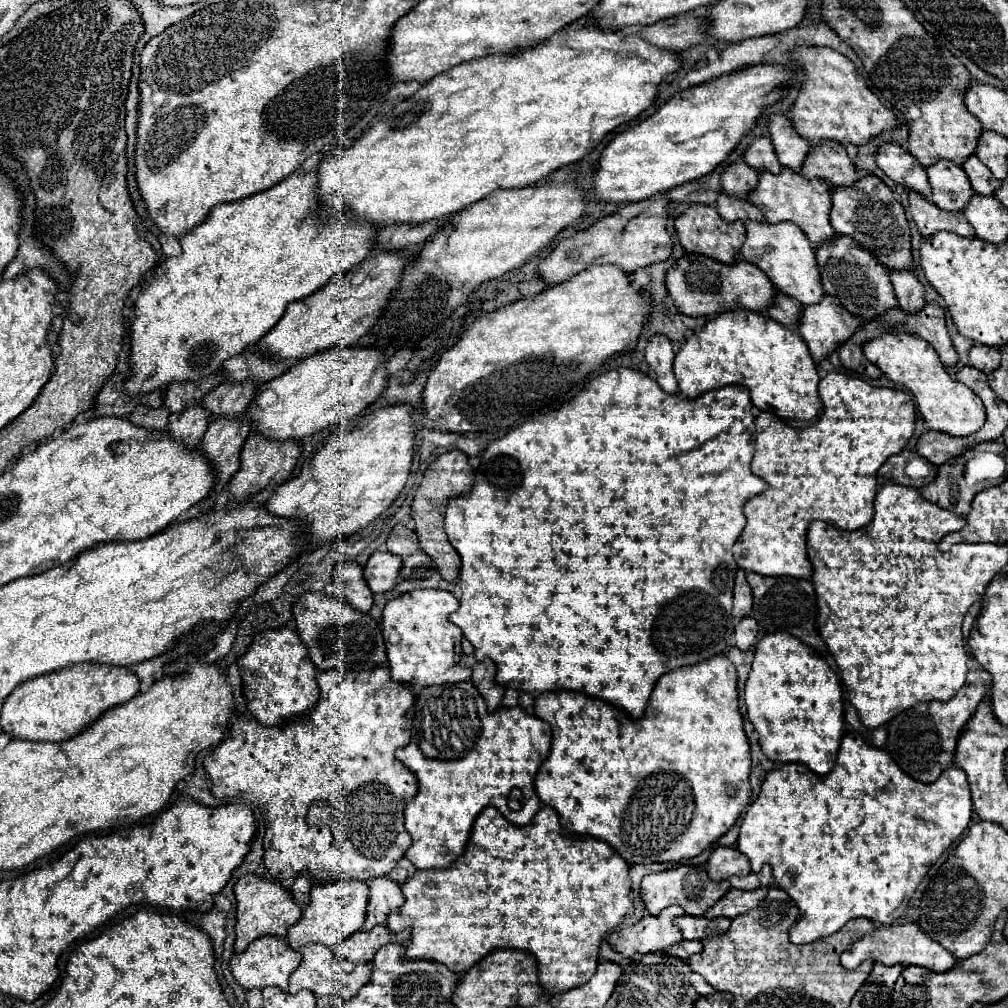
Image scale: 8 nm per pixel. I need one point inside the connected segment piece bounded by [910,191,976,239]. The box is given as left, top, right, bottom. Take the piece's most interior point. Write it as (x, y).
(930, 219)

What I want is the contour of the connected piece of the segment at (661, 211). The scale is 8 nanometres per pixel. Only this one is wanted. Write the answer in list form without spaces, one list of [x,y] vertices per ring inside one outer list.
[[[656,195],[638,203],[622,205],[614,215],[602,217],[596,225],[578,231],[576,235],[562,239],[556,249],[540,261],[538,273],[550,285],[558,285],[572,275],[592,267],[592,265],[618,265],[626,273],[634,273],[640,267],[666,261],[672,255],[672,239],[668,233],[668,195]]]

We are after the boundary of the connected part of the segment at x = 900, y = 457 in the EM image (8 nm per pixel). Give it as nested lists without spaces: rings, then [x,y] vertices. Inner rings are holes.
[[[902,451],[902,453],[890,457],[890,461],[886,461],[878,471],[878,485],[884,485],[886,481],[894,481],[898,485],[908,485],[908,487],[920,489],[926,483],[926,479],[910,479],[904,473],[906,463],[910,459],[914,459],[914,453],[910,453],[910,451]]]

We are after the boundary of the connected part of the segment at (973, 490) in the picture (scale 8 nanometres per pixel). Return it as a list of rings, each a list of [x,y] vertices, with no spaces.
[[[970,451],[940,465],[938,475],[934,479],[936,493],[934,493],[934,483],[930,483],[930,485],[924,485],[920,489],[922,497],[930,503],[936,503],[942,509],[948,509],[960,517],[966,517],[970,511],[970,503],[972,503],[974,495],[982,489],[982,485],[970,487],[964,481],[964,463],[968,457],[970,457]]]

